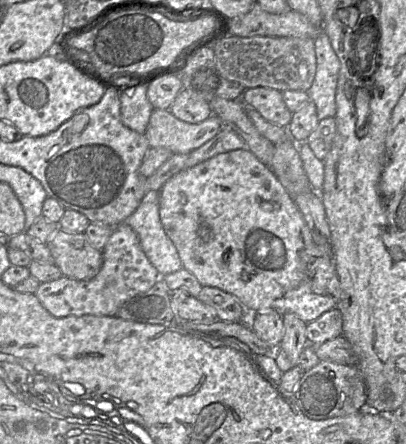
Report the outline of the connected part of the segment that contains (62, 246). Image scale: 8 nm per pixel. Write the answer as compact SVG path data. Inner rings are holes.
M59 229L47 247L62 276L71 279L90 280L97 275L103 263L102 251L90 244L85 233Z

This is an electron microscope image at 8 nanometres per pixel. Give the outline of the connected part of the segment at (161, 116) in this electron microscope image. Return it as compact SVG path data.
M153 109L144 135L149 146L165 147L174 154L189 154L213 138L222 128L221 120L212 114L199 123L176 118L169 109Z

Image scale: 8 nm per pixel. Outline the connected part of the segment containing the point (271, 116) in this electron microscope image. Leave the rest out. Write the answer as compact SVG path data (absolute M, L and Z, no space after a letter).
M265 87L248 88L244 90L241 101L266 120L280 127L288 127L292 112L285 105L281 91Z

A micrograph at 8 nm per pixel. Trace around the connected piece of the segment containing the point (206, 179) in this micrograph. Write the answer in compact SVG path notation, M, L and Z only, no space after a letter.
M247 148L219 153L192 167L186 167L169 178L159 190L159 215L167 236L177 249L182 267L191 272L202 286L216 287L234 295L247 312L276 310L281 315L294 313L302 321L309 323L323 313L335 308L339 301L340 282L333 258L318 248L299 208L294 204L293 199L270 168Z

